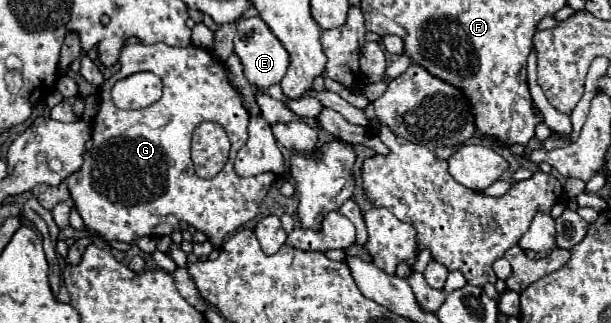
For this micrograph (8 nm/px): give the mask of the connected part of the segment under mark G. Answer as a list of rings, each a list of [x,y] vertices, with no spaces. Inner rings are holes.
[[[130,39],[122,49],[118,62],[121,65],[120,70],[110,79],[106,79],[104,85],[100,87],[100,109],[92,123],[94,147],[86,151],[84,165],[66,179],[68,191],[74,199],[74,205],[84,225],[96,231],[106,241],[134,243],[140,237],[170,235],[172,231],[178,229],[180,221],[186,221],[198,231],[206,233],[210,237],[210,243],[218,249],[224,243],[226,235],[238,231],[244,223],[248,223],[258,215],[260,203],[276,179],[272,173],[262,173],[256,177],[240,177],[234,171],[234,157],[238,149],[248,141],[250,115],[244,109],[236,89],[232,89],[222,61],[196,45],[188,45],[188,47],[170,47],[164,43],[144,45],[136,39]],[[141,71],[156,73],[160,79],[164,79],[162,99],[152,107],[138,109],[138,111],[118,109],[112,103],[110,89],[117,81]],[[202,121],[220,123],[232,143],[230,157],[224,165],[224,171],[220,171],[216,177],[210,179],[198,177],[194,171],[194,163],[190,161],[192,131]]]

